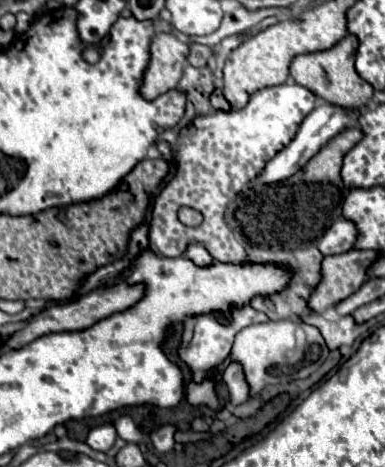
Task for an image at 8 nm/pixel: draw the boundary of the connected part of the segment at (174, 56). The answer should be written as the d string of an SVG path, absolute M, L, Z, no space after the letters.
M174 33L154 35L150 45L152 59L144 73L144 85L140 89L146 99L154 99L178 85L188 51L190 51L190 45L178 39Z

